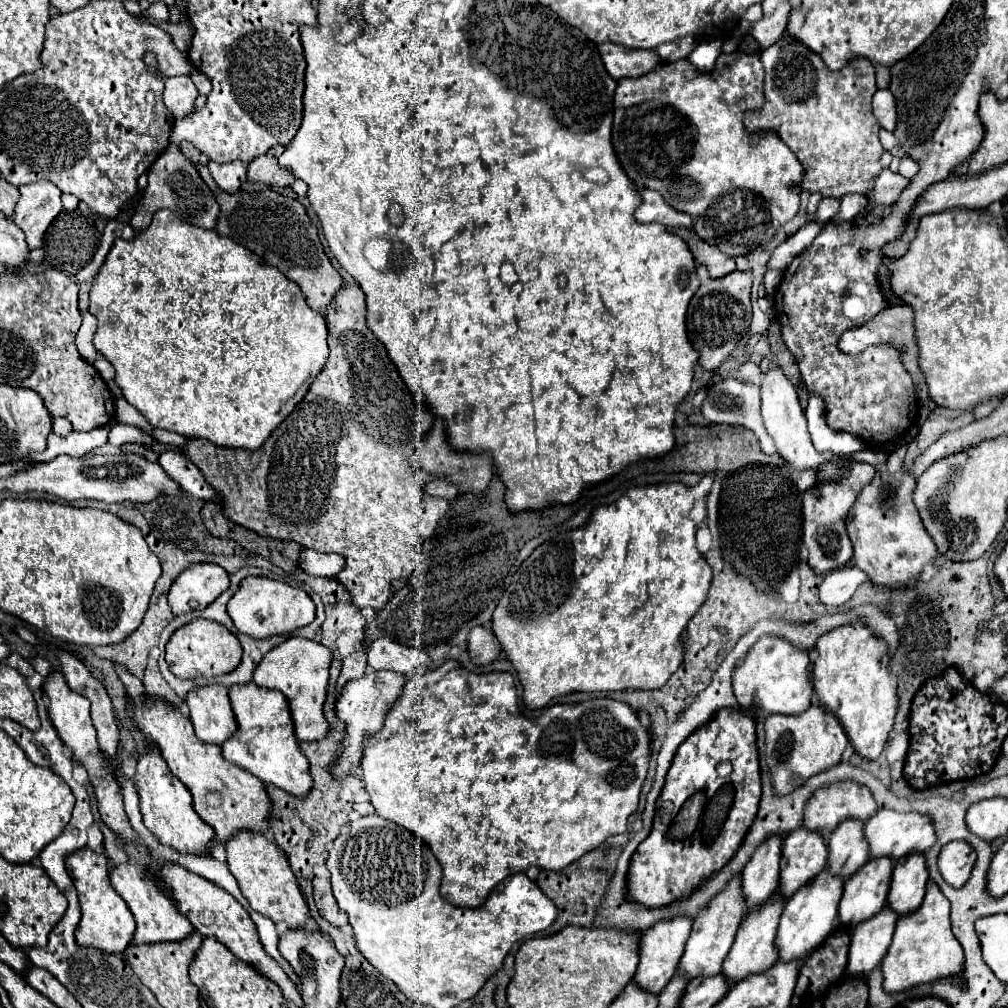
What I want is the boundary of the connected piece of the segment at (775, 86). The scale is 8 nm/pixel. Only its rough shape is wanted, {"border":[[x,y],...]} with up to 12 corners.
{"border":[[788,36],[762,50],[774,132],[802,190],[866,196],[884,170],[872,114],[890,68],[830,72]]}

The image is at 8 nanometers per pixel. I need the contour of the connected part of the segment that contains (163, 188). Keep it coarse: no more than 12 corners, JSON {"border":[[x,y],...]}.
{"border":[[170,144],[148,168],[130,220],[136,232],[162,208],[214,228],[218,202],[196,166]]}

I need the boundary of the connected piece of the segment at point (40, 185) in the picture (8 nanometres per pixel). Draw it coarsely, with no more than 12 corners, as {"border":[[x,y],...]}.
{"border":[[48,180],[20,186],[12,220],[30,250],[62,212],[62,192]]}

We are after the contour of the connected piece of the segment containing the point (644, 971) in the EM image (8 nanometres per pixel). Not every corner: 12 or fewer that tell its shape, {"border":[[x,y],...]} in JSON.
{"border":[[690,916],[650,926],[634,980],[660,994],[676,974]]}

